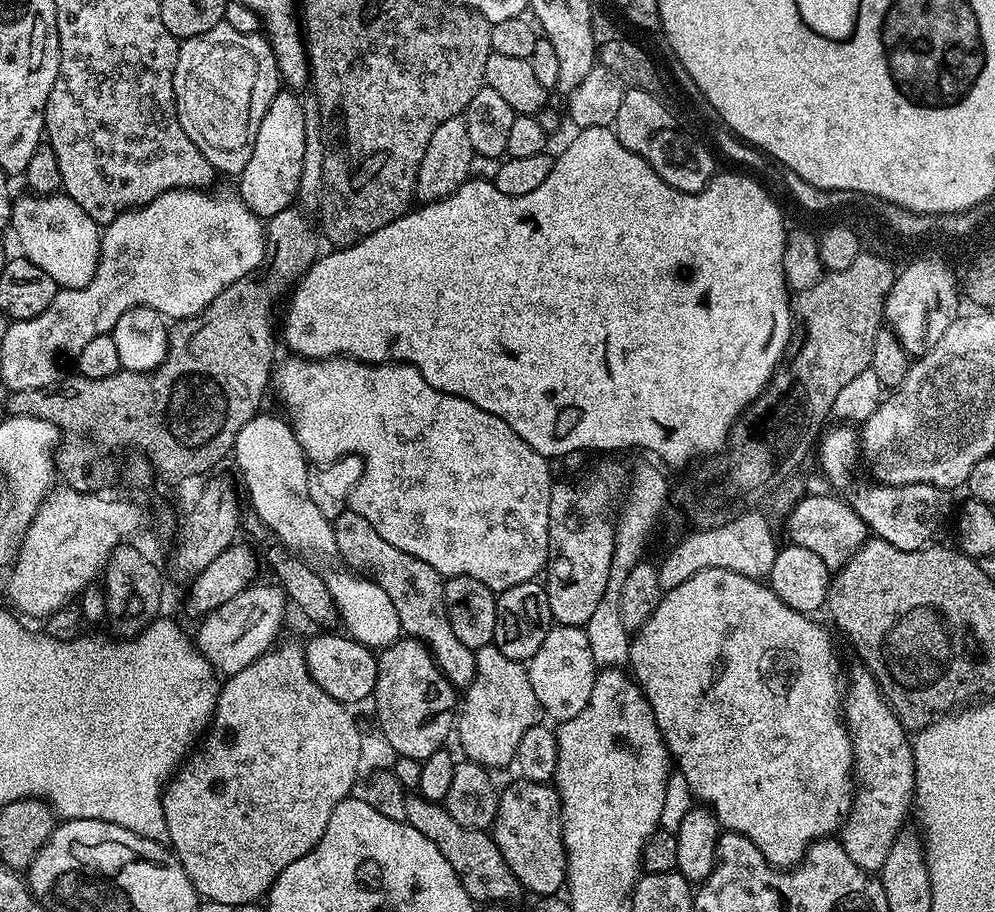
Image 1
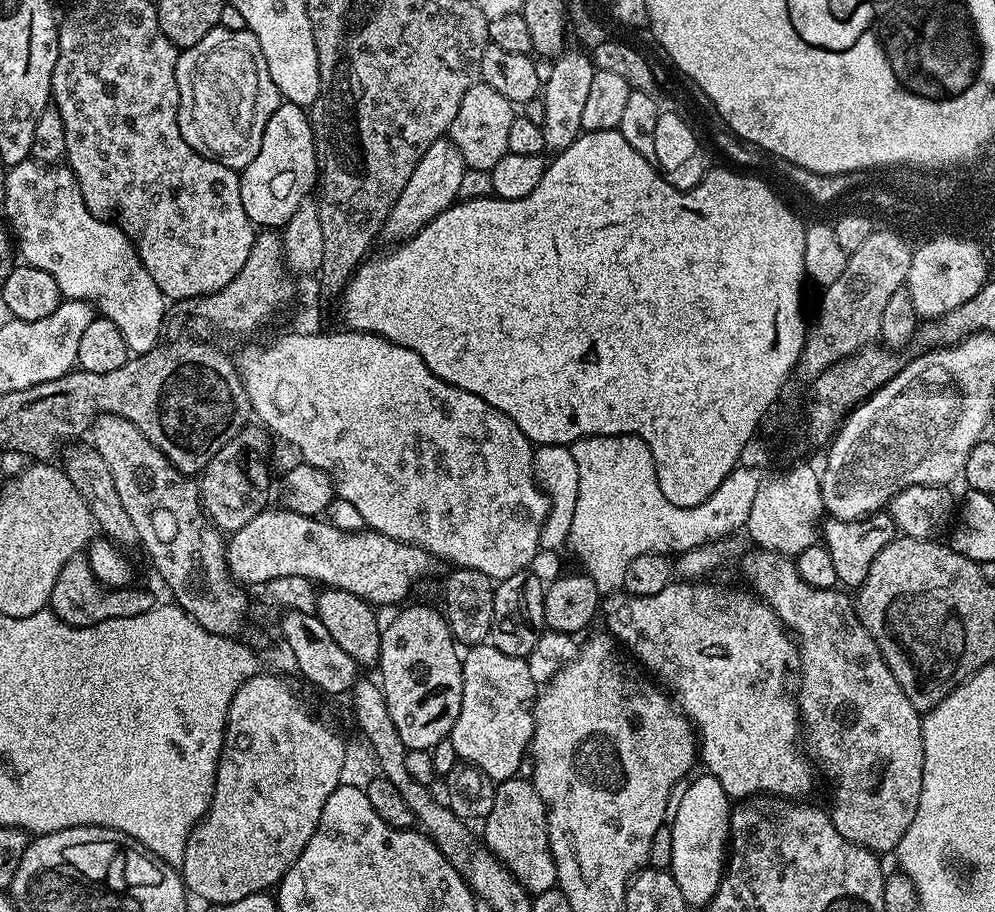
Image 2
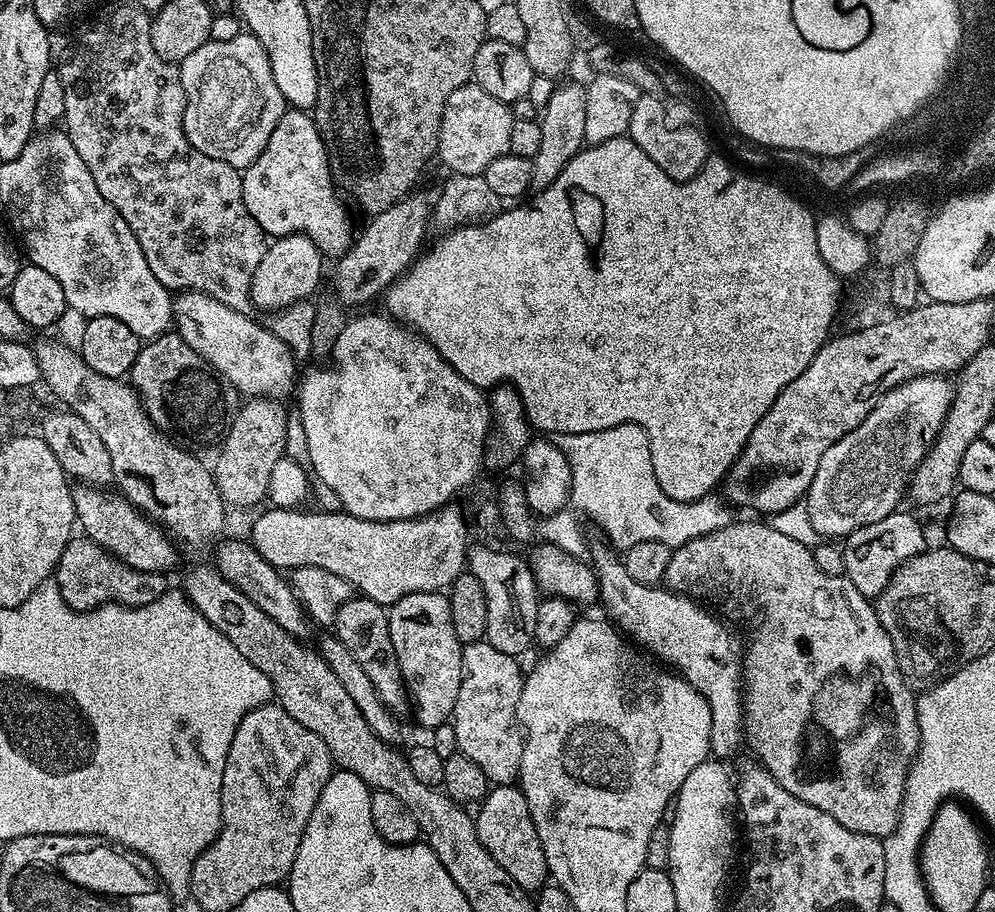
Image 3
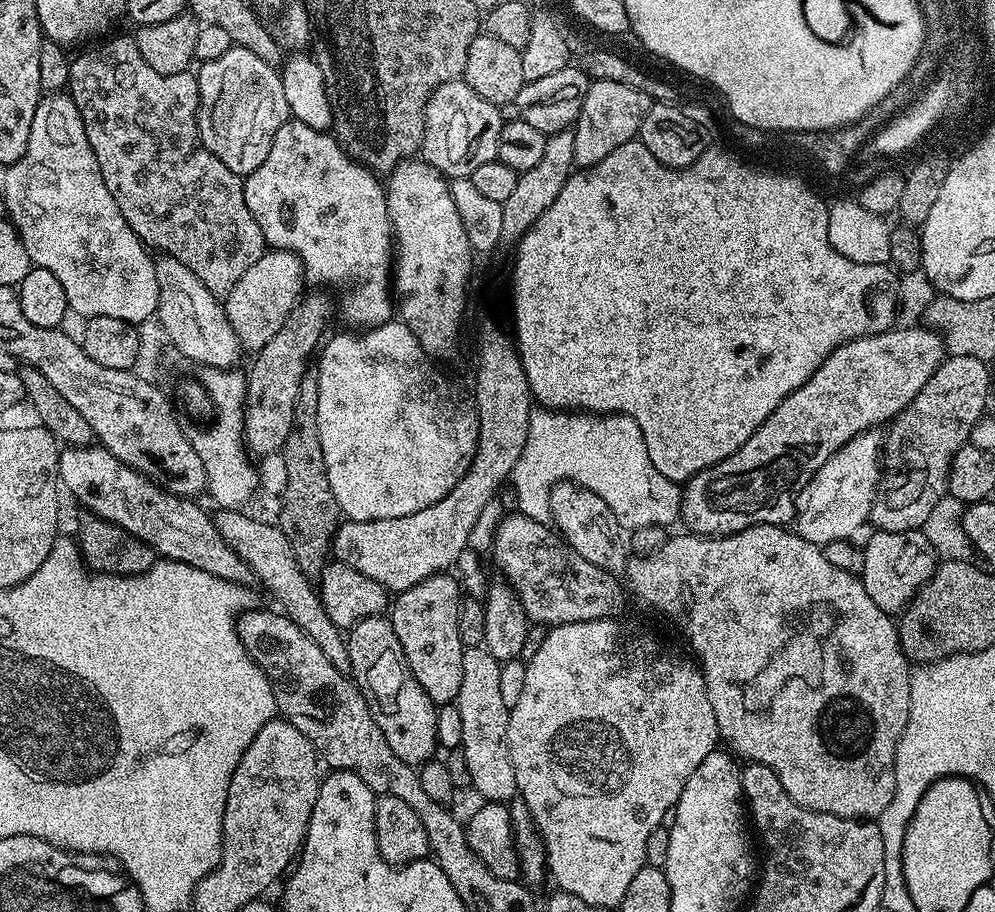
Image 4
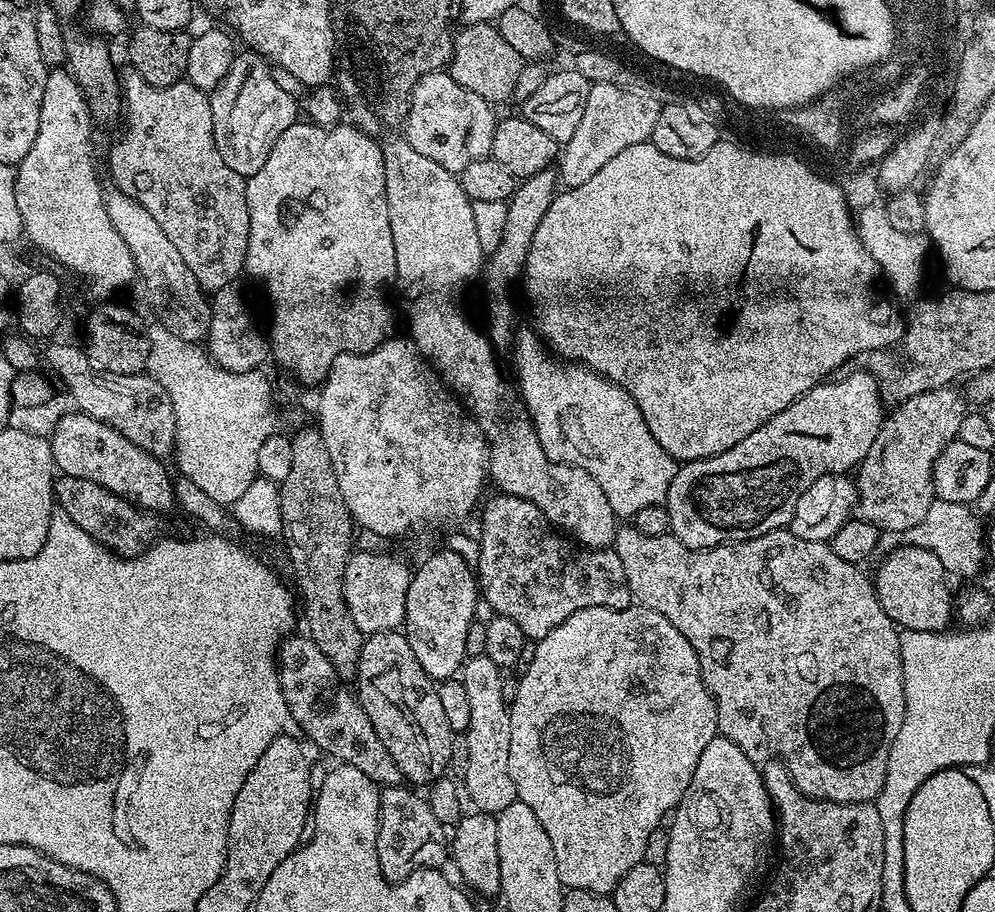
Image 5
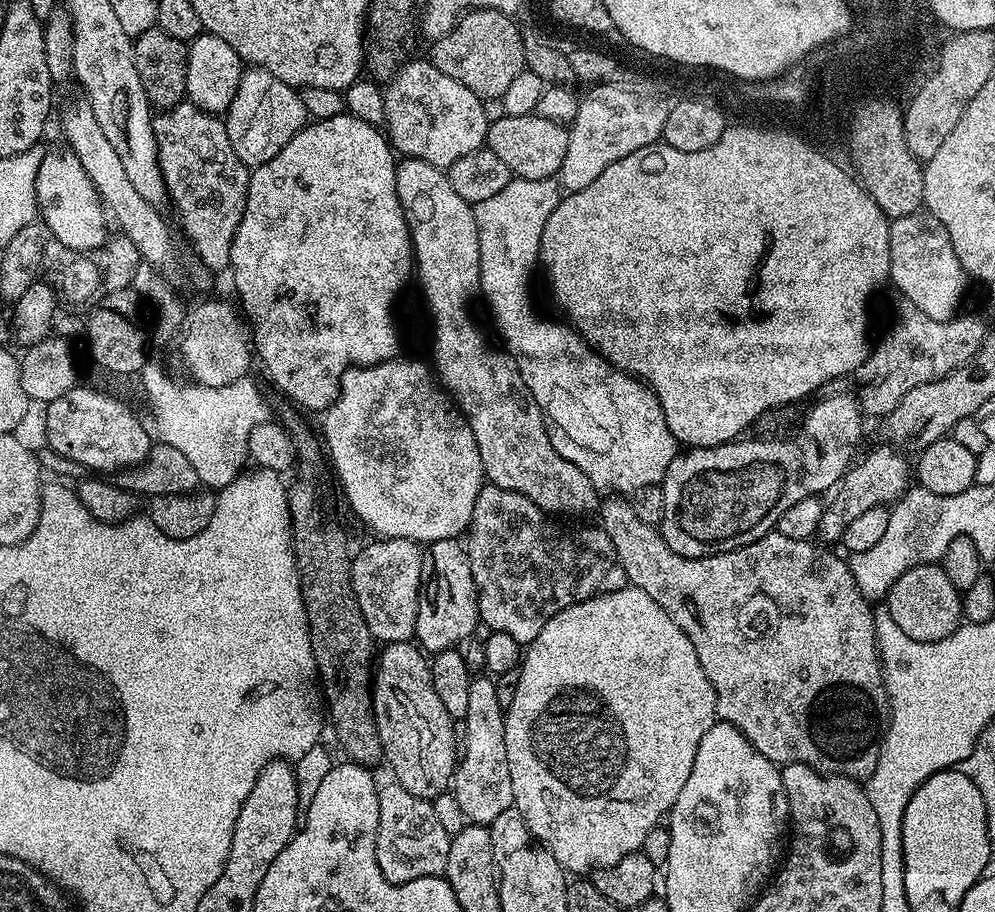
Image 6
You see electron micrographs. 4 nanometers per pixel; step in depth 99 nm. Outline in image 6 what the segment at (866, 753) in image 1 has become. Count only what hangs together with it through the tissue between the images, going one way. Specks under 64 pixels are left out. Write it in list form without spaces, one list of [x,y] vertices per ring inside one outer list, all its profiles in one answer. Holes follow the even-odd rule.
[[[612,494],[605,500],[608,501],[605,504],[603,501],[598,508],[598,527],[604,531],[606,538],[610,538],[610,542],[614,542],[616,557],[622,562],[622,570],[626,570],[629,585],[638,590],[646,590],[646,594],[650,594],[650,598],[654,598],[654,602],[658,602],[658,606],[662,606],[662,610],[670,614],[670,618],[682,629],[686,638],[690,638],[698,654],[698,662],[702,662],[702,670],[706,670],[706,678],[710,678],[710,686],[714,686],[717,717],[725,724],[733,724],[748,739],[750,746],[758,750],[758,754],[770,758],[778,766],[805,764],[823,772],[825,776],[849,776],[857,782],[867,781],[874,766],[878,764],[880,742],[886,731],[886,721],[890,713],[884,685],[884,669],[880,667],[880,658],[876,651],[874,608],[858,590],[854,574],[848,569],[847,559],[839,560],[834,553],[819,548],[824,546],[812,540],[786,538],[786,534],[775,530],[729,552],[719,552],[702,558],[686,558],[682,554],[674,554],[674,550],[670,550],[670,546],[666,546],[666,542],[660,537],[659,531],[653,525],[642,522],[638,514],[634,514],[627,499]]]

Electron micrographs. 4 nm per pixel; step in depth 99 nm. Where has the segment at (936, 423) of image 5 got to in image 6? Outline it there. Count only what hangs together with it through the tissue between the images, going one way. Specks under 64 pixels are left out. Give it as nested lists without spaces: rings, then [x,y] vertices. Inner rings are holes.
[[[876,448],[861,464],[860,461],[853,463],[848,473],[836,485],[834,489],[836,497],[830,502],[827,501],[820,519],[819,539],[839,541],[846,526],[850,526],[850,522],[866,514],[866,510],[895,505],[910,487],[908,476],[910,480],[910,460],[892,448]]]

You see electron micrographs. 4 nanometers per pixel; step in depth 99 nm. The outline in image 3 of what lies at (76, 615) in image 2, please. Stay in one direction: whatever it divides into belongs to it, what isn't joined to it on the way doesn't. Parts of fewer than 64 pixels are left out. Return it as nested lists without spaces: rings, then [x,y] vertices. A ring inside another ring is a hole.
[[[74,536],[69,540],[67,546],[63,548],[62,557],[57,562],[54,573],[54,583],[58,586],[63,601],[76,612],[88,612],[90,609],[111,603],[126,605],[130,608],[149,605],[169,589],[170,584],[166,579],[168,578],[165,573],[134,570],[133,567],[126,566],[125,563],[109,555],[104,548],[85,536]]]

